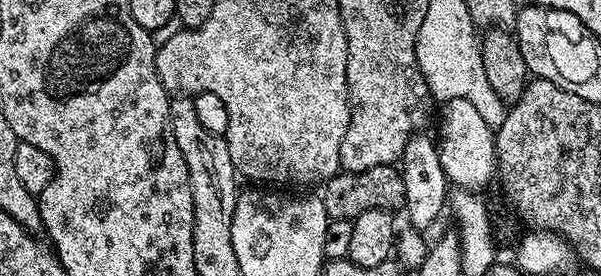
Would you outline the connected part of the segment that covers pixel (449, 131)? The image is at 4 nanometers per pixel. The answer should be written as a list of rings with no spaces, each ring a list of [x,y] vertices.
[[[446,99],[444,100],[442,109],[439,111],[439,119],[441,115],[441,139],[436,140],[437,152],[439,153],[439,161],[445,170],[445,176],[449,178],[452,186],[457,189],[464,189],[470,193],[480,192],[480,187],[485,187],[489,182],[494,182],[497,173],[497,144],[495,142],[494,128],[487,125],[487,121],[483,121],[483,117],[479,114],[479,109],[475,109],[475,105],[471,105],[471,101],[466,99]]]

